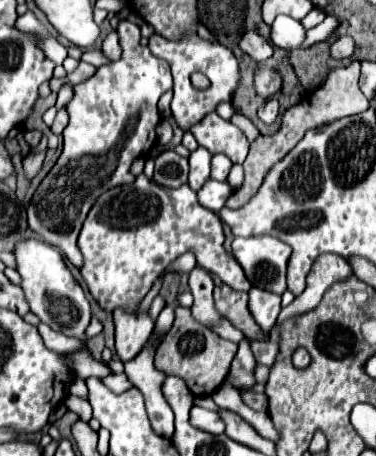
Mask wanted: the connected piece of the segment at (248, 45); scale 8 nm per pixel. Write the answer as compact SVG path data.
M246 32L242 36L242 40L240 40L240 48L248 56L252 56L256 62L262 62L262 60L270 58L272 52L274 52L272 50L272 44L266 38L262 38L260 34L256 34L256 32Z

